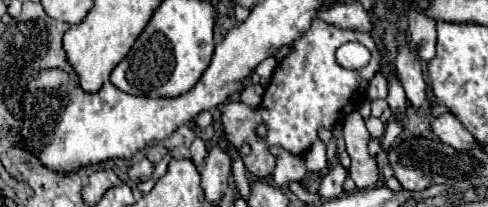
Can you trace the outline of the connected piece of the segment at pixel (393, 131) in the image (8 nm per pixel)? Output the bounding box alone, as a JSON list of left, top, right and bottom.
[381,119,403,152]

